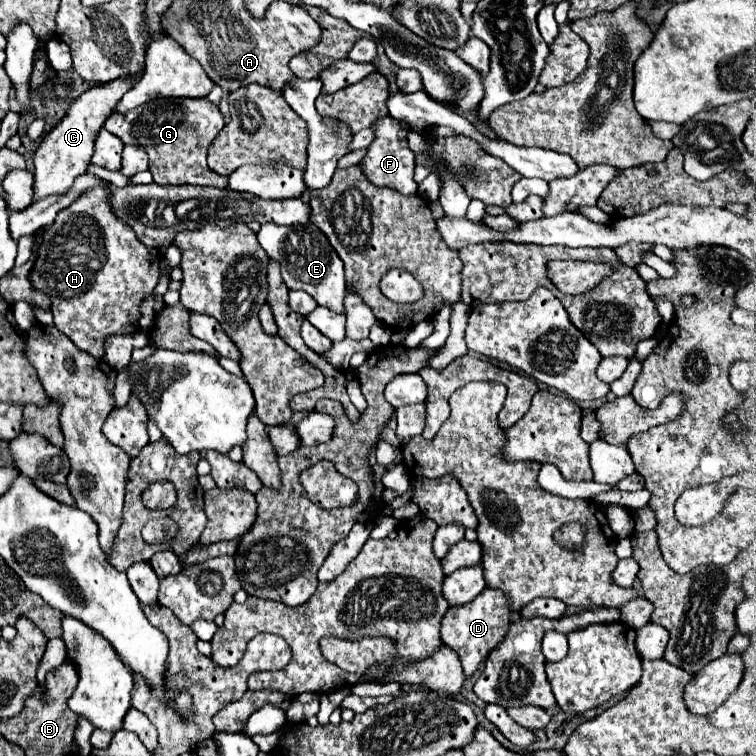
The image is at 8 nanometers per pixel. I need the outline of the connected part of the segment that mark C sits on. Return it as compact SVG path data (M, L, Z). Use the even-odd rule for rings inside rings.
M144 71L136 73L136 77L110 81L108 85L94 85L70 103L66 115L42 137L40 147L34 153L34 201L68 193L74 179L88 171L98 131L104 127L106 117L112 115L112 109L116 109L120 103L120 97L124 97L124 93L132 89L132 85L136 85L142 75Z

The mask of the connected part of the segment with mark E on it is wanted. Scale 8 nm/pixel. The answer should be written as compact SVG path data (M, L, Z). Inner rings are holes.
M264 223L258 231L258 241L262 249L268 253L270 259L276 259L282 267L282 279L288 285L288 289L304 289L310 293L318 305L328 307L336 313L344 311L344 291L346 291L346 279L344 279L344 263L324 237L320 229L314 223L306 225L276 225L276 223Z

